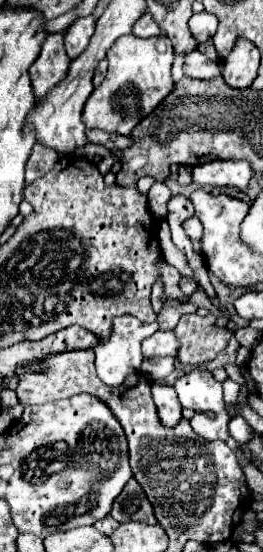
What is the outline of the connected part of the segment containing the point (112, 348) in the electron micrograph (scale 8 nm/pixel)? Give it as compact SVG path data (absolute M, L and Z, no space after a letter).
M118 316L112 320L112 332L106 340L102 340L94 352L96 352L96 372L104 384L118 386L130 372L140 372L142 364L142 352L140 352L140 340L148 338L158 330L158 324L144 324L134 316Z

